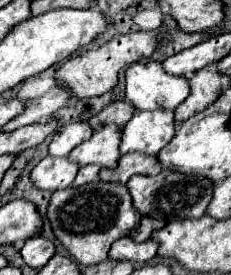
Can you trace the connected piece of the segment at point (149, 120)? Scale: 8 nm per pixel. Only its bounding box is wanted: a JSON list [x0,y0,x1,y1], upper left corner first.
[121,108,175,154]

